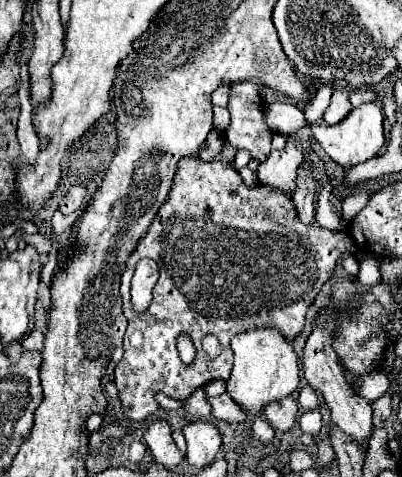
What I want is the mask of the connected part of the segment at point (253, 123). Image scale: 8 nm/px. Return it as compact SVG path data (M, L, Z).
M236 83L230 87L228 111L232 115L226 139L236 149L248 149L252 159L262 163L270 153L272 131L264 121L260 101L260 85Z

